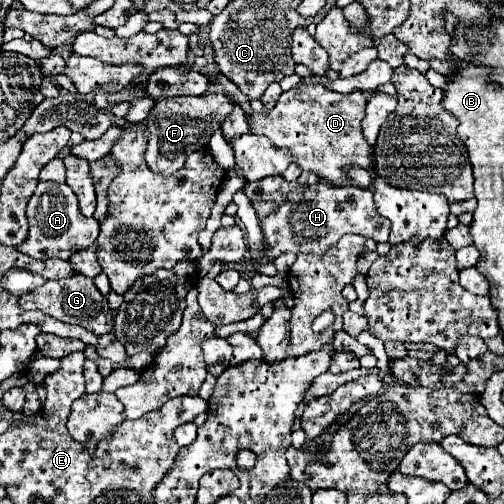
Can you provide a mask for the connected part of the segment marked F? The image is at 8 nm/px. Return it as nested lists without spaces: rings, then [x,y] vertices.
[[[205,94],[205,96],[177,96],[177,98],[159,98],[151,114],[147,116],[149,146],[145,160],[151,170],[171,176],[177,172],[185,158],[207,146],[211,134],[221,128],[223,120],[233,112],[235,104],[225,94]]]

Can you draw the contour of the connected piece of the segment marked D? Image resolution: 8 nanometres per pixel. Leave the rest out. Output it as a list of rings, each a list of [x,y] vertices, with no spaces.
[[[303,82],[283,92],[271,110],[253,114],[249,128],[253,134],[267,136],[275,148],[287,148],[291,160],[301,170],[311,170],[321,180],[343,186],[351,182],[347,174],[349,166],[371,170],[371,144],[363,138],[361,128],[367,98],[369,92],[363,90],[339,94],[325,84]]]

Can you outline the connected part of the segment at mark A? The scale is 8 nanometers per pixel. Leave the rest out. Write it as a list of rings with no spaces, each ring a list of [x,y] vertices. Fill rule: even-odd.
[[[59,182],[37,184],[27,204],[27,220],[29,220],[29,234],[17,246],[17,250],[35,260],[47,260],[47,258],[69,260],[73,252],[95,244],[99,234],[99,222],[95,218],[85,218],[79,212],[79,202],[75,198],[75,192],[67,184],[59,184]]]

